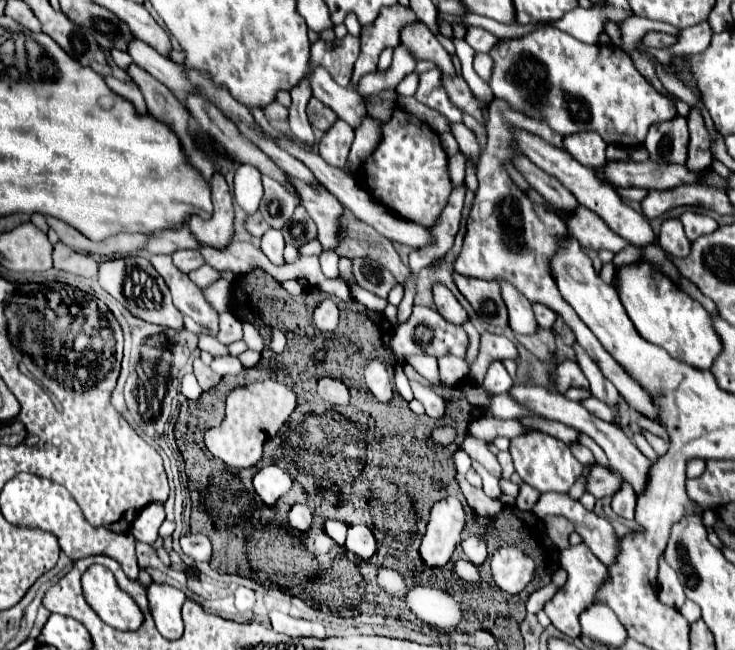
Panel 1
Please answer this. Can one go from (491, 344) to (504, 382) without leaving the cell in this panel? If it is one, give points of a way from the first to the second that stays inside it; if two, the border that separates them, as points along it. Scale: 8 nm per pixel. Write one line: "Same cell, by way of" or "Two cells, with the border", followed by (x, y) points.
Two cells, with the border (481, 386), (483, 378), (485, 377), (487, 371), (487, 366), (489, 366), (489, 364), (493, 360), (503, 360)

